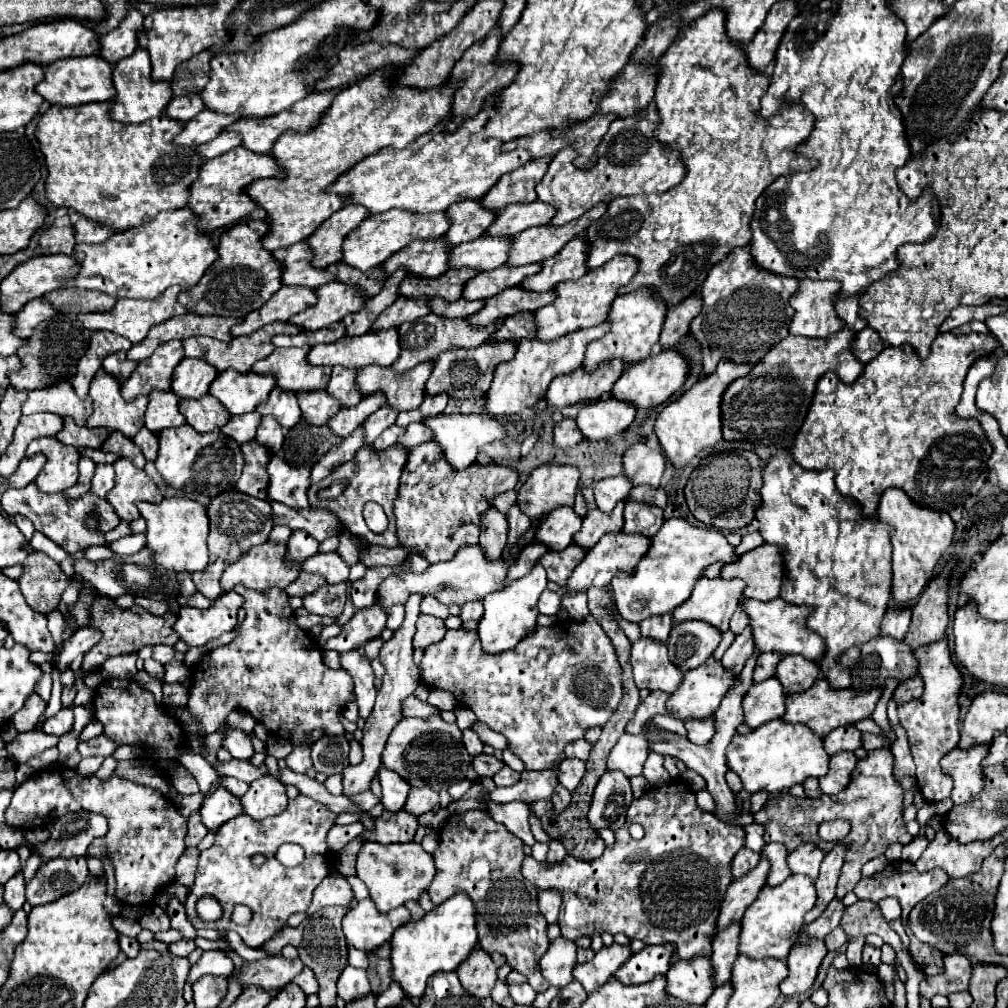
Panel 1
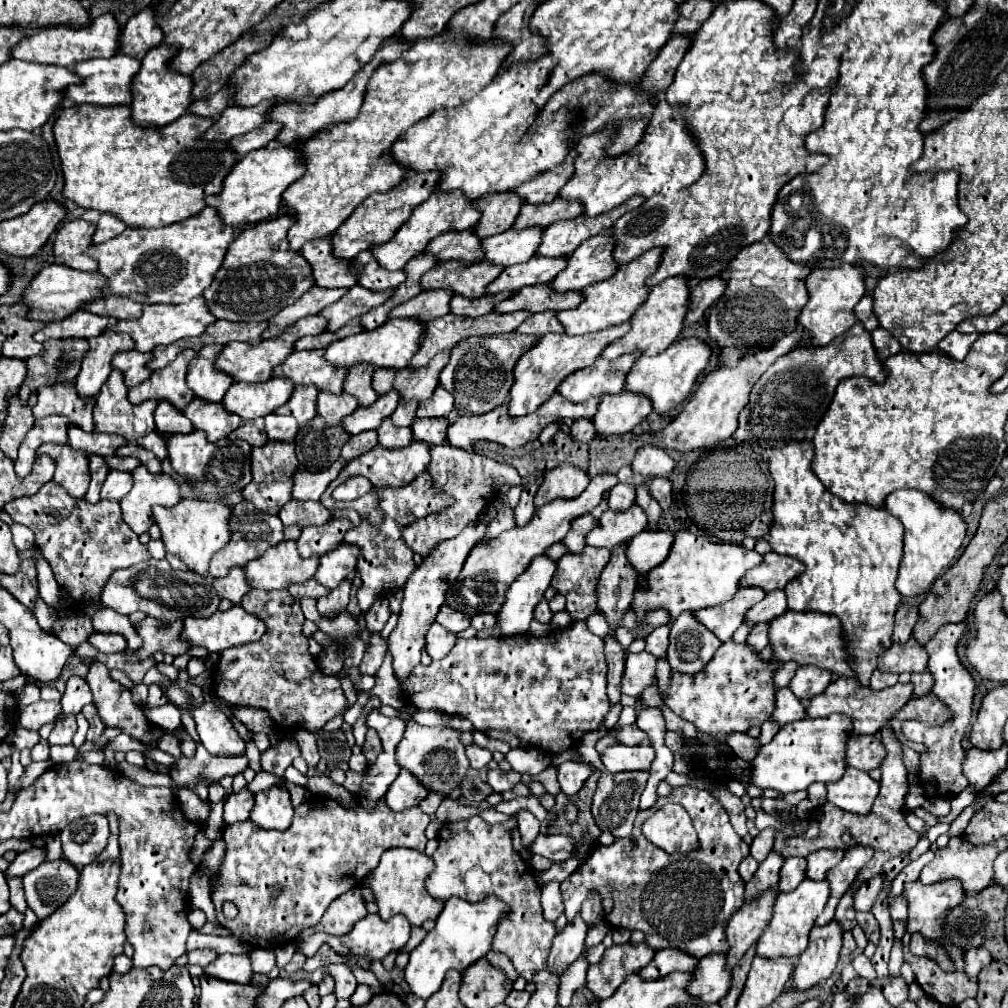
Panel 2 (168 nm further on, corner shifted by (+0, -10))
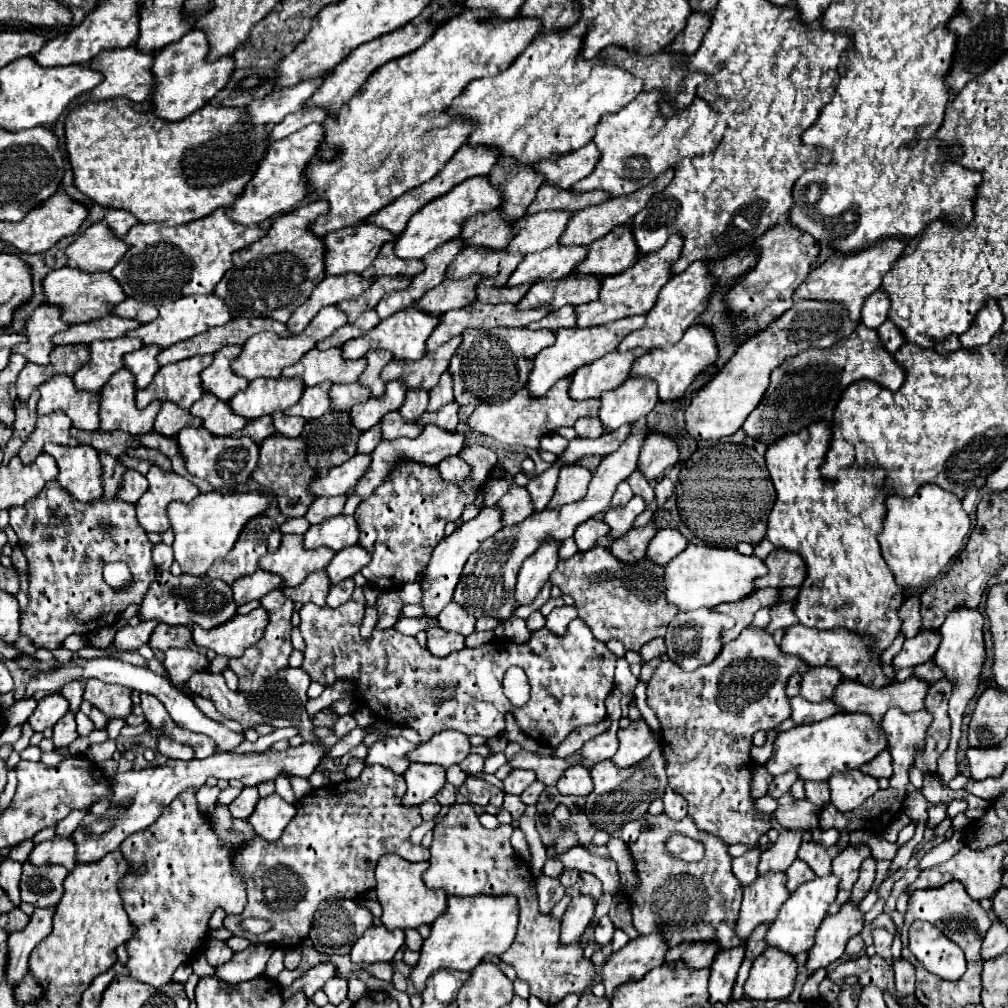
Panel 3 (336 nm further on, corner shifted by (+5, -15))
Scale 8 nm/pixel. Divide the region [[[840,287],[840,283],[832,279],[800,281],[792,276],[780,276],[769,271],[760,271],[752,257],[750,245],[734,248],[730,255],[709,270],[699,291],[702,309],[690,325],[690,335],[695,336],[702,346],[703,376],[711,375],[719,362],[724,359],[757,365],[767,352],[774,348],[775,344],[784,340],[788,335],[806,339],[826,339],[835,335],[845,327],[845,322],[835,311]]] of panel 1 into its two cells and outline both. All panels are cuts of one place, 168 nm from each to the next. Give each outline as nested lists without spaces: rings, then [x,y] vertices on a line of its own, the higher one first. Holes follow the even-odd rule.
[[[750,245],[734,248],[727,257],[709,270],[700,288],[702,309],[690,325],[690,335],[702,346],[703,376],[711,375],[724,359],[757,365],[775,344],[790,335],[795,310],[789,305],[800,280],[792,276],[760,271]]]
[[[804,279],[800,281],[799,289],[789,300],[789,305],[795,310],[790,325],[790,335],[804,337],[806,339],[826,339],[845,327],[845,322],[839,318],[835,311],[837,294],[840,291],[840,283],[832,279]]]

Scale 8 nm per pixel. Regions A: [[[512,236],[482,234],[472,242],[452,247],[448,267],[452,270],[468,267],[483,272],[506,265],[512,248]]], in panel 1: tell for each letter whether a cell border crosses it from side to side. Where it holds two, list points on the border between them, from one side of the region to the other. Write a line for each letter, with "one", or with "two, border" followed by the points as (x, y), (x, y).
A: one

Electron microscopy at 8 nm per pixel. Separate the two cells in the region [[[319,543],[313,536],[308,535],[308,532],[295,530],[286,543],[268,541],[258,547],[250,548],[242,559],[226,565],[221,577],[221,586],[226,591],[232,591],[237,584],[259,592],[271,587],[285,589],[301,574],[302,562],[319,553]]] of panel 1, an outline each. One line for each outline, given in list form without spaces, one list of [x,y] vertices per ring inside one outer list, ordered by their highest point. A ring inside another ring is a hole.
[[[295,530],[286,542],[286,563],[302,563],[319,553],[319,543],[313,536],[308,535],[308,532]]]
[[[268,541],[258,547],[250,548],[250,551],[242,559],[226,565],[221,577],[221,586],[226,591],[232,591],[237,584],[259,592],[266,591],[271,587],[285,589],[302,572],[302,563],[286,563],[286,555],[287,544],[282,542]]]

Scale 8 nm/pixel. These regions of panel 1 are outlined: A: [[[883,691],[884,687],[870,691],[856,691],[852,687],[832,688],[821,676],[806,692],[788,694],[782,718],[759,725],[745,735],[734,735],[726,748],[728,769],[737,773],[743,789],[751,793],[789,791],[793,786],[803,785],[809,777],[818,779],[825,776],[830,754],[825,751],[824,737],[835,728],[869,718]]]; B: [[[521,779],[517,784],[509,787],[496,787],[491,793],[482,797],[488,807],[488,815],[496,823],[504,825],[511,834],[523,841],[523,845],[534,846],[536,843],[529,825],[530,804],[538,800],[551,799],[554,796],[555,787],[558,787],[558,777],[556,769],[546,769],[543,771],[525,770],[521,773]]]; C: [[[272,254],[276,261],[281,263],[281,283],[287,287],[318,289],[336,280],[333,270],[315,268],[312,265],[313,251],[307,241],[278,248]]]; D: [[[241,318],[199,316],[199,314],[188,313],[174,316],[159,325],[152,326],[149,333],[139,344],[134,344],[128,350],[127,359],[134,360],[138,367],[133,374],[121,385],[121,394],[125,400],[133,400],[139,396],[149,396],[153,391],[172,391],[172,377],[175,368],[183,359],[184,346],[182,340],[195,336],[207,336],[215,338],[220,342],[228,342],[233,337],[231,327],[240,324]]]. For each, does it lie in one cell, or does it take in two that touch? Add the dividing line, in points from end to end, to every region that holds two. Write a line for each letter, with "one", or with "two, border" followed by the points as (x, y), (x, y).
A: two, border (780, 718), (788, 722), (803, 723), (812, 731), (824, 736)
B: two, border (486, 795), (496, 803), (519, 800), (529, 804)
C: one
D: two, border (181, 341), (175, 338), (161, 343), (148, 357), (138, 363)

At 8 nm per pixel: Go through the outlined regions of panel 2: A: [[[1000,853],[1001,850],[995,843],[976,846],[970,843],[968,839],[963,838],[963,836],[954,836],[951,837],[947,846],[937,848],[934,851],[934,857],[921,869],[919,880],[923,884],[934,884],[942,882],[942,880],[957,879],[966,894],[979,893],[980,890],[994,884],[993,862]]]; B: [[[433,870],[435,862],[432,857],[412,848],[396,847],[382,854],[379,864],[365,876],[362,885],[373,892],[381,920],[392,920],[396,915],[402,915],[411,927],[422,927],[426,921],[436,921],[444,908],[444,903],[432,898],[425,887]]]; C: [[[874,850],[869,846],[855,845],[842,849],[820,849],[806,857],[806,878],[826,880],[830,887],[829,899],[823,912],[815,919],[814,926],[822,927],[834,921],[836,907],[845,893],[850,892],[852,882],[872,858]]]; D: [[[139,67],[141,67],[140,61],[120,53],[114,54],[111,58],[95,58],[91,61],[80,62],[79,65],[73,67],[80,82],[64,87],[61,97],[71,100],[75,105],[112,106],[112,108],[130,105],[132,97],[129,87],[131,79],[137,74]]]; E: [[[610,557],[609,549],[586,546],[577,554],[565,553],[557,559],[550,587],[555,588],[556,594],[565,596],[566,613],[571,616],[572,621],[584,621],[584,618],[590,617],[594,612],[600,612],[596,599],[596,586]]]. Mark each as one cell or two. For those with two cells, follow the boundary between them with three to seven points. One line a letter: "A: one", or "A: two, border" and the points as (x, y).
A: one
B: one
C: two, border (844, 850), (840, 860), (826, 873), (826, 879)
D: one
E: one

